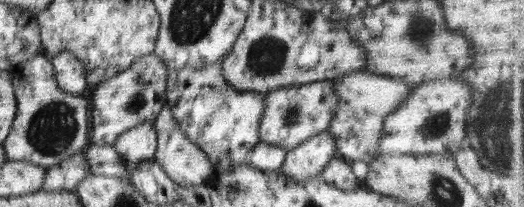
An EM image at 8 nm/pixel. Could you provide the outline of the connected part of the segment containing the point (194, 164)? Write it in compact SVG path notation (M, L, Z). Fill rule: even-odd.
M164 105L155 119L155 126L158 132L158 146L156 146L155 160L163 167L168 177L178 185L189 187L209 186L214 173L213 165L208 155L196 147L188 137L184 137L181 127L175 121L171 107Z

